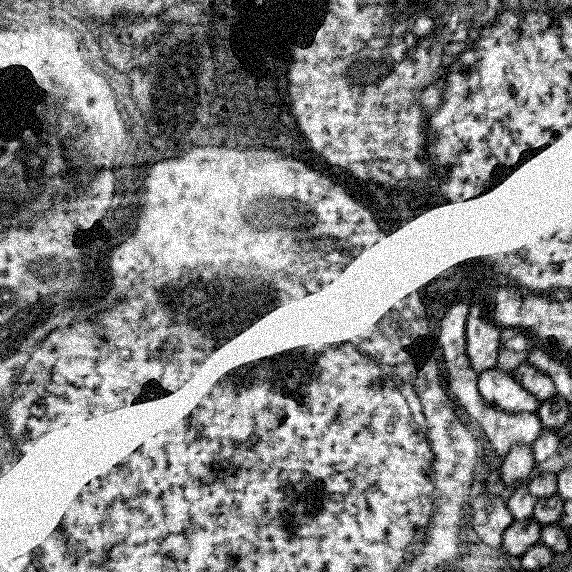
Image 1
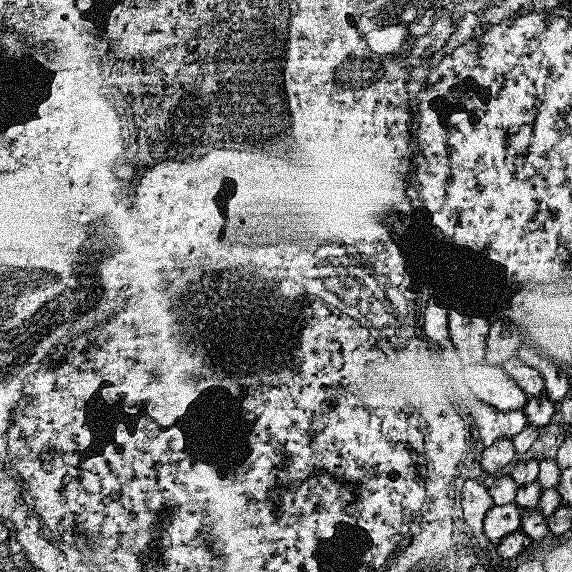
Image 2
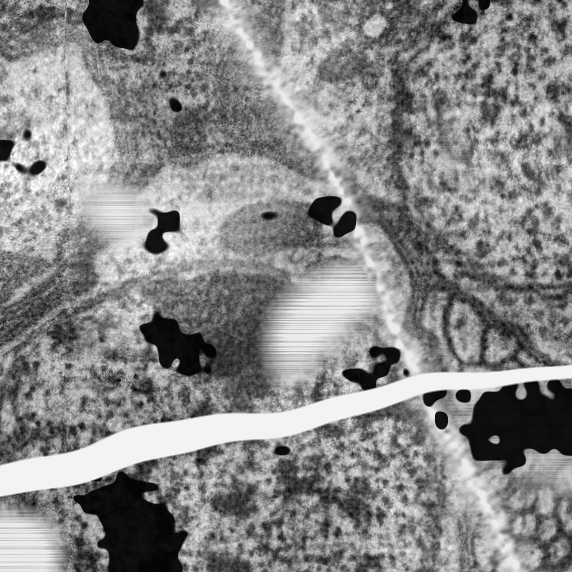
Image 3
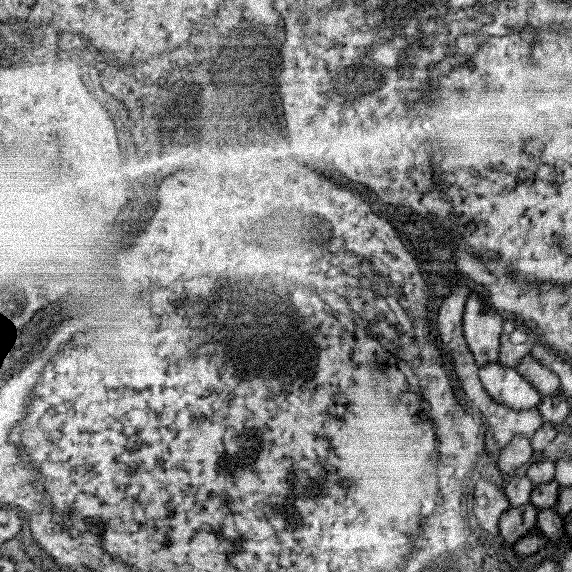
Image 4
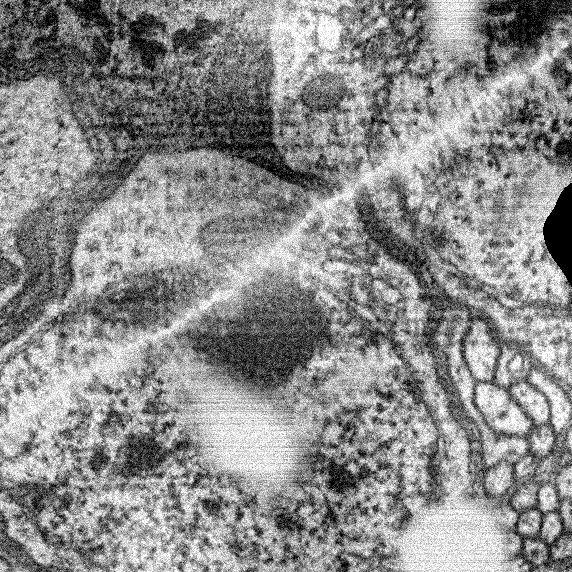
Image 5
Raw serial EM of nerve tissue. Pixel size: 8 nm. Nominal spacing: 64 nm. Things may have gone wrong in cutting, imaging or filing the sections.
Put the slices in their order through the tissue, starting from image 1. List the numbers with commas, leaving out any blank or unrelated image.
1, 4, 2, 3, 5

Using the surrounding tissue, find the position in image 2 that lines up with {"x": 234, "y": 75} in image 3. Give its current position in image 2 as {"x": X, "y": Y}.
{"x": 228, "y": 69}

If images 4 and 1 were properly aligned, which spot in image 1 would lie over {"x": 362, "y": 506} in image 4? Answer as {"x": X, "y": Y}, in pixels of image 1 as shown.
{"x": 358, "y": 519}

